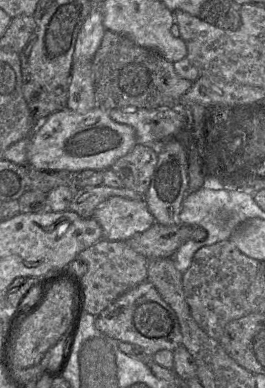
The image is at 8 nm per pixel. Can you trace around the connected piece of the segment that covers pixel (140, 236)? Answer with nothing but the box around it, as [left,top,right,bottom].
[126,222,205,259]

